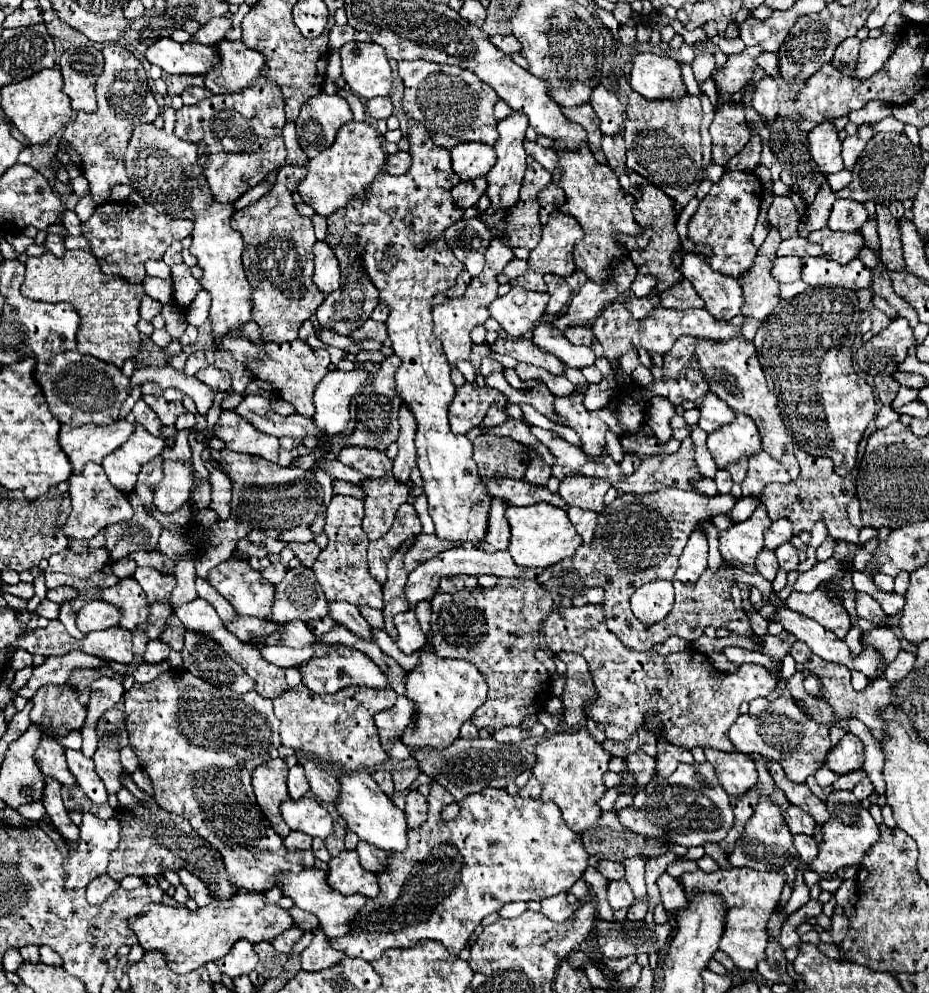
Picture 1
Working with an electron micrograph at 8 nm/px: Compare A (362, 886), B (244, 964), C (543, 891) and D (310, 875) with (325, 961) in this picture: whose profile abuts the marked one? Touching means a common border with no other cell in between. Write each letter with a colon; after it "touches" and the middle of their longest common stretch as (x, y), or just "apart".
A: apart
B: apart
C: touches (336, 949)
D: touches (324, 932)

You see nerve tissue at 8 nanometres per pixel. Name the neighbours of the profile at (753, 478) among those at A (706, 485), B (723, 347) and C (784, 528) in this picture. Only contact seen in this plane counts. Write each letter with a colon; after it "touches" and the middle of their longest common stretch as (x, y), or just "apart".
A: apart
B: touches (778, 462)
C: apart

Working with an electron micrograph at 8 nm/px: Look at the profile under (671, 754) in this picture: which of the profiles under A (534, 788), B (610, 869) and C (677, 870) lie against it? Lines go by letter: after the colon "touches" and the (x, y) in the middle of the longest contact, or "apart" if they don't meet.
A: apart
B: apart
C: apart

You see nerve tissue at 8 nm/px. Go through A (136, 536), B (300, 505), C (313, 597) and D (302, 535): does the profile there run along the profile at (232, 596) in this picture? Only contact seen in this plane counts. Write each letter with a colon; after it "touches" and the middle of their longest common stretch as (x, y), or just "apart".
A: apart
B: touches (215, 566)
C: touches (273, 603)
D: apart

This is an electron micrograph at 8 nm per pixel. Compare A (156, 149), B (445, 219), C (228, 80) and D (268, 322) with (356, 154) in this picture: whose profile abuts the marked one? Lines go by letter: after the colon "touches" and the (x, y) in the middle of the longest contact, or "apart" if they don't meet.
A: apart
B: touches (357, 197)
C: apart
D: touches (303, 177)

